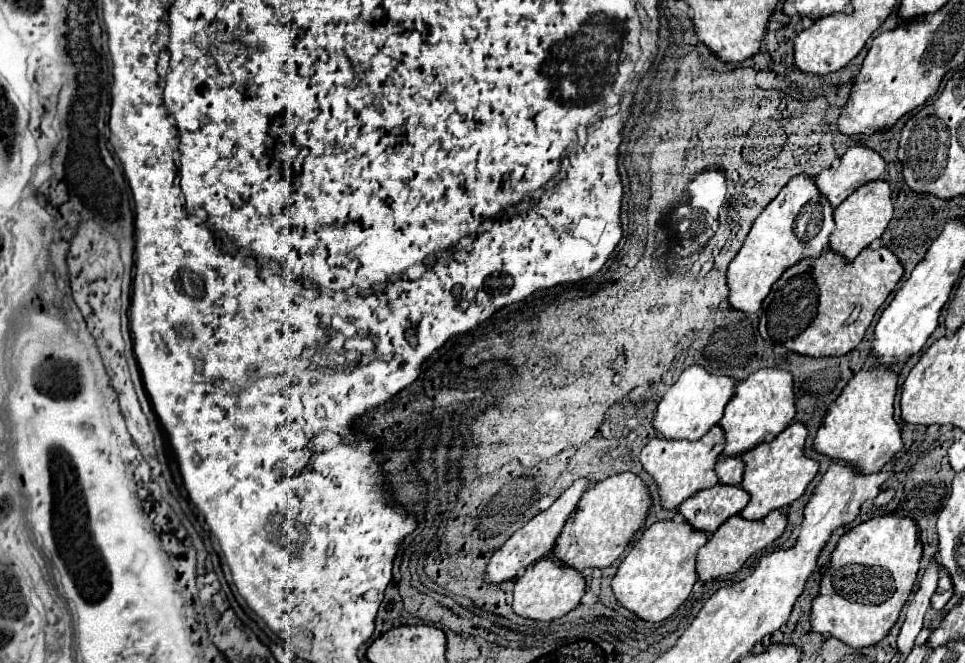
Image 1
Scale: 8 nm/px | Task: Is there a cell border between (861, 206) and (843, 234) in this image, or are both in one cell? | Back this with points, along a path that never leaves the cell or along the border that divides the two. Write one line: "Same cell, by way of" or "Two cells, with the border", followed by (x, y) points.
Same cell, by way of (857, 220)

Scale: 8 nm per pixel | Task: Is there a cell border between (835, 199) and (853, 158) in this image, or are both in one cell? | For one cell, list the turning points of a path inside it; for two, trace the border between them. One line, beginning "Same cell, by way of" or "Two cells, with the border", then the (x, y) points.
Same cell, by way of (832, 197)

